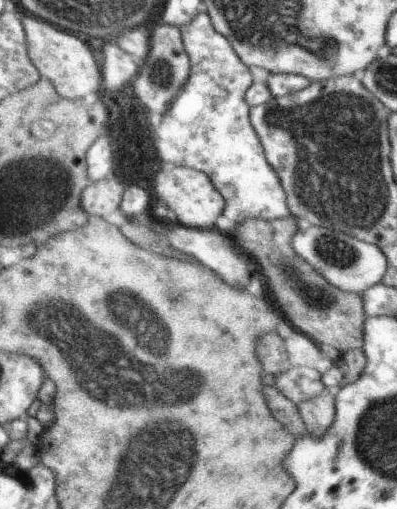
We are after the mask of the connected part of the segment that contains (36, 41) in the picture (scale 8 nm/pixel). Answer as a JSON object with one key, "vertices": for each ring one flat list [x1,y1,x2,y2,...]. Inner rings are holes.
{"vertices":[[34,16,24,17,26,30,28,30,28,39,30,40,30,54,32,60,44,78,51,79,55,83,56,89,66,99,78,100,88,94,96,94,104,82,100,64,96,60,96,54,92,48,80,40,76,34,62,32,60,28,54,28,52,24,46,24,46,21]]}

